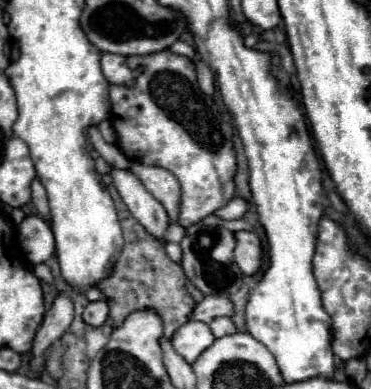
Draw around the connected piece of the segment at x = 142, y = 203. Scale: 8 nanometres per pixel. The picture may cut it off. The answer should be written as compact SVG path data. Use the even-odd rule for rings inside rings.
M111 168L109 172L113 186L117 188L119 196L123 198L125 206L133 216L153 232L159 240L163 240L163 232L167 230L169 216L159 200L147 192L147 188L141 184L141 180L131 172L131 170L121 170L121 168Z

